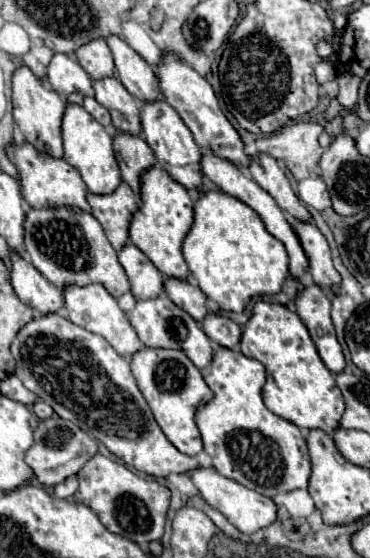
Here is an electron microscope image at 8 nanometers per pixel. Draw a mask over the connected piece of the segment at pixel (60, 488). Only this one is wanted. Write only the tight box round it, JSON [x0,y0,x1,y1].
[54,476,78,498]

